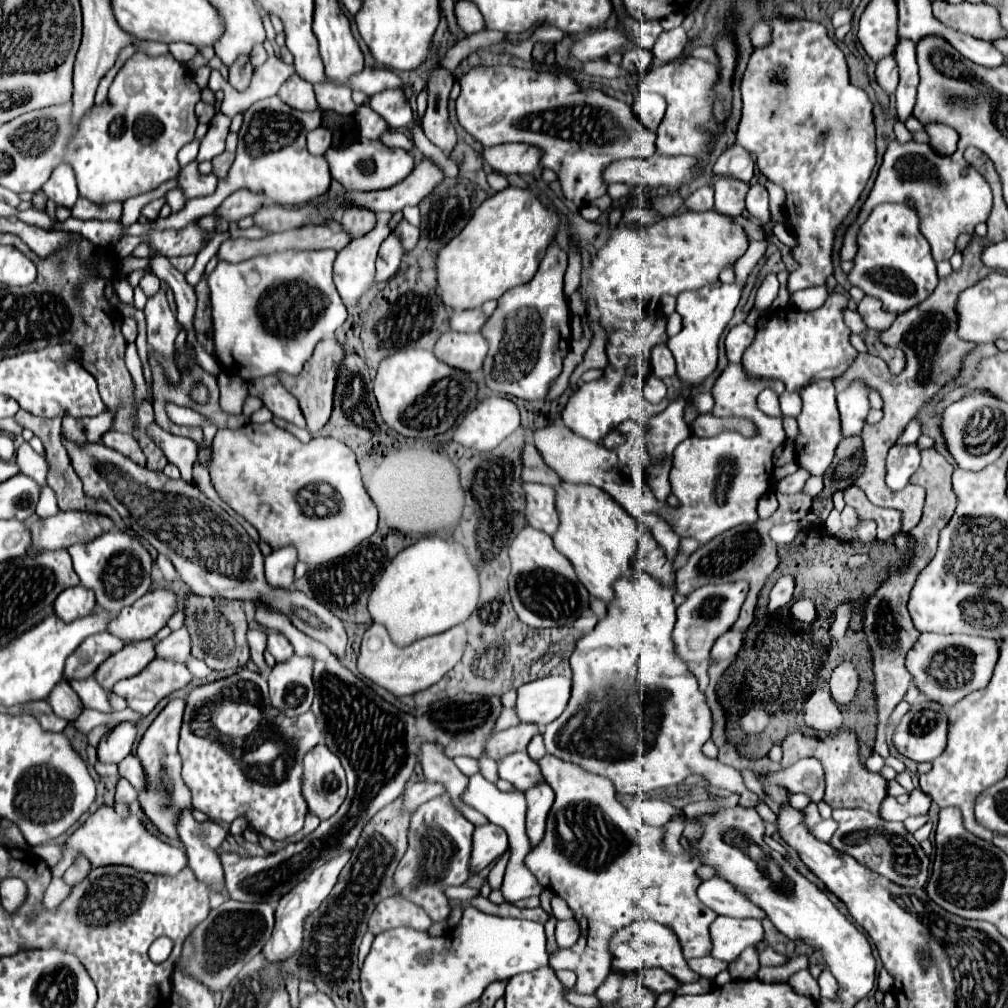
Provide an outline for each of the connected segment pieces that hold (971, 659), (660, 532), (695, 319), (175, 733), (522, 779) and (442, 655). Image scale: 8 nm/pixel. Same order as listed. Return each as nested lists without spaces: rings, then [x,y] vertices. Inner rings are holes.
[[[921,634],[917,644],[907,654],[907,666],[913,674],[917,688],[933,702],[941,702],[945,708],[953,706],[967,694],[981,690],[993,676],[993,668],[999,660],[999,644],[989,638],[969,634]]]
[[[644,513],[642,521],[650,528],[655,540],[665,550],[665,556],[674,562],[678,554],[680,537],[662,518],[654,513]]]
[[[717,284],[705,286],[693,294],[679,294],[677,298],[677,312],[683,316],[683,330],[669,340],[669,350],[677,362],[677,376],[685,384],[685,388],[693,390],[701,386],[717,368],[719,358],[719,338],[733,318],[733,312],[739,304],[741,288],[739,284]]]
[[[173,698],[165,710],[153,720],[153,724],[147,728],[145,736],[141,738],[137,746],[137,758],[145,766],[145,772],[149,774],[149,780],[153,782],[153,790],[149,794],[139,794],[139,802],[147,814],[147,818],[171,840],[177,840],[177,830],[175,830],[175,820],[177,820],[177,810],[193,810],[191,798],[189,798],[189,788],[181,782],[181,756],[177,752],[177,740],[179,740],[179,730],[185,714],[185,700]]]
[[[515,752],[497,760],[497,772],[499,778],[509,780],[519,790],[527,790],[529,786],[533,786],[533,782],[543,782],[539,766],[533,764],[531,758],[527,758],[527,752]]]
[[[373,624],[365,632],[357,666],[365,678],[387,688],[395,696],[407,696],[437,684],[463,658],[465,646],[467,646],[467,630],[463,624],[453,626],[443,634],[421,638],[409,646],[393,644],[387,628],[383,624]]]

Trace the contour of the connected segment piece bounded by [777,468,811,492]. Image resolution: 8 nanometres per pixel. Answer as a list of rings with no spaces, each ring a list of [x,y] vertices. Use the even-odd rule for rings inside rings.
[[[799,468],[795,474],[779,480],[777,490],[779,490],[779,492],[797,492],[797,490],[801,490],[801,488],[805,486],[805,482],[807,482],[809,476],[811,476],[811,474],[807,474],[805,468]]]

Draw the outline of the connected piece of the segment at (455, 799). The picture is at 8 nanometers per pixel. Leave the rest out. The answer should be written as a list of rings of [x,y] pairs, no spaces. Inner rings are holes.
[[[421,746],[421,766],[425,772],[425,778],[429,782],[437,782],[445,788],[449,794],[453,806],[475,826],[481,826],[481,822],[489,822],[481,812],[467,806],[463,802],[463,792],[467,790],[469,778],[453,764],[451,758],[445,758],[441,754],[441,746]]]

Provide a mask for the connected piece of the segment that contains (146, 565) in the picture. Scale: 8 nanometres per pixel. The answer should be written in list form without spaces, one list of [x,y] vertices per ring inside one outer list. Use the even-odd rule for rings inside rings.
[[[115,528],[111,532],[97,536],[87,544],[73,544],[67,548],[67,552],[71,554],[81,584],[95,592],[97,604],[101,604],[101,608],[113,610],[117,614],[121,608],[131,606],[135,600],[147,594],[151,588],[153,558],[141,544],[141,540],[125,530]]]

